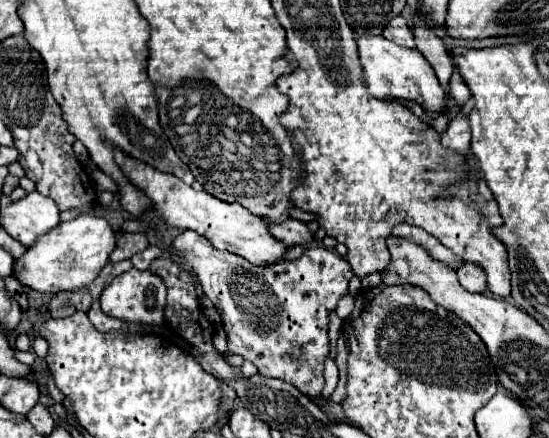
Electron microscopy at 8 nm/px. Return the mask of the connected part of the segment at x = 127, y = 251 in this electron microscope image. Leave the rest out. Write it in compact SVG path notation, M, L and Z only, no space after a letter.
M118 233L116 249L110 255L110 261L118 263L122 259L130 259L136 253L142 253L148 247L148 239L144 233Z

